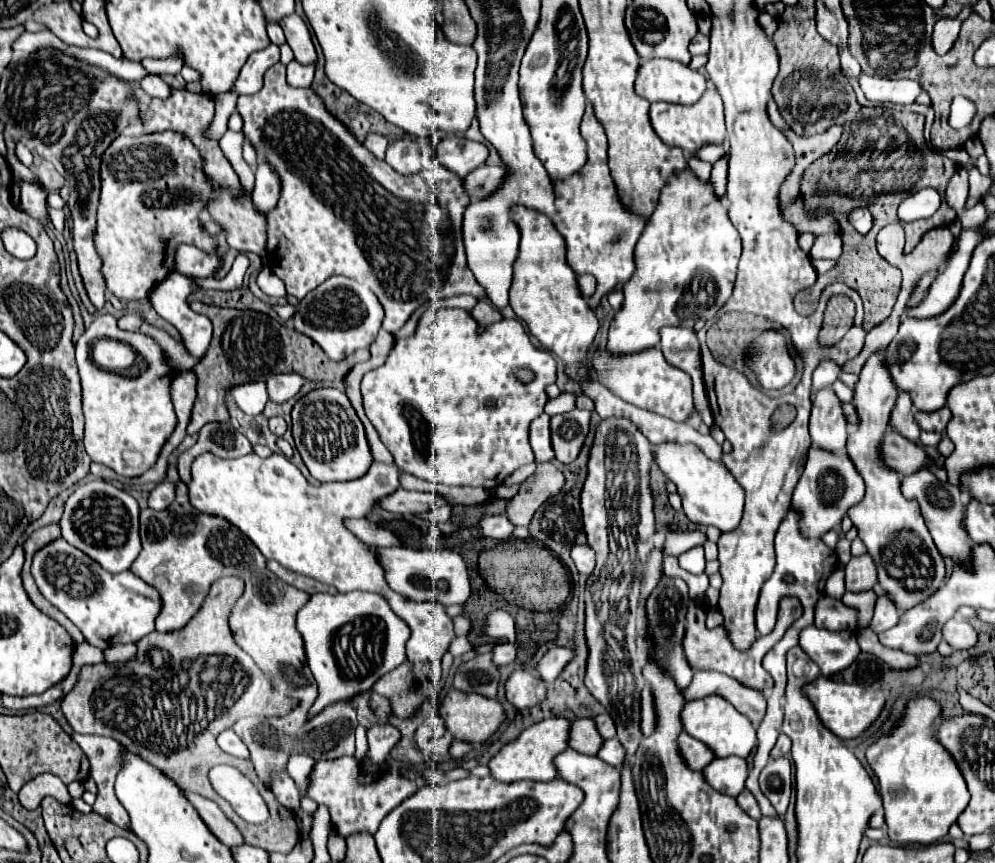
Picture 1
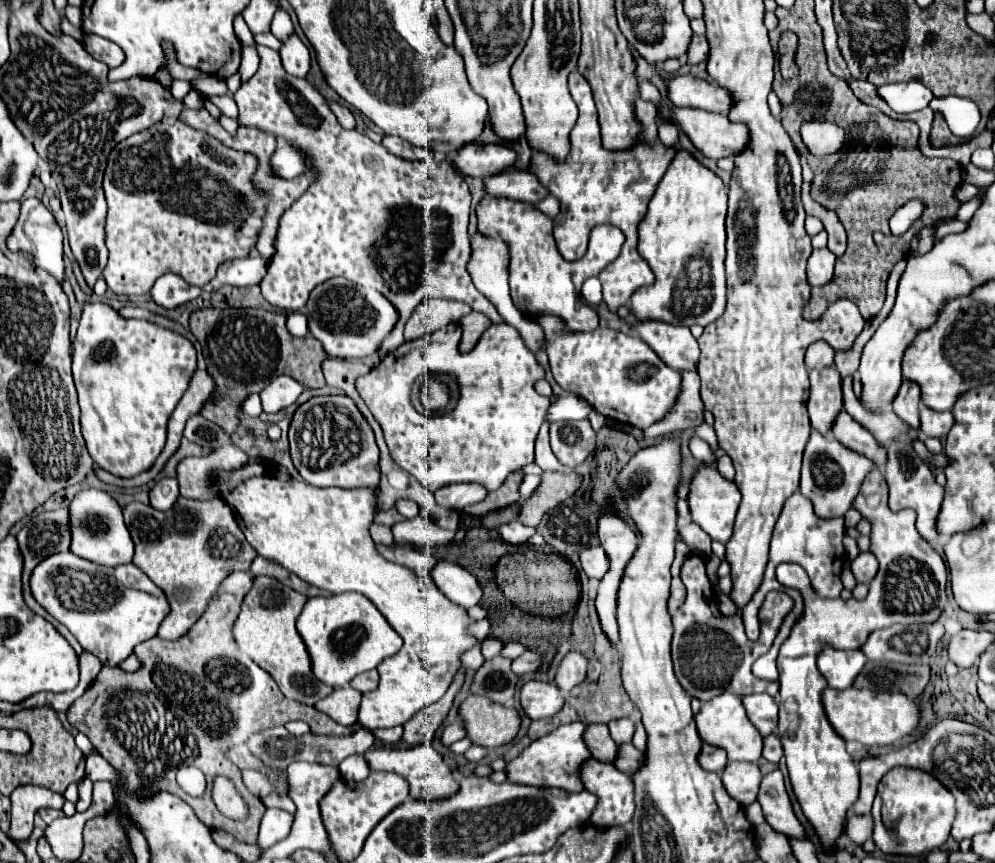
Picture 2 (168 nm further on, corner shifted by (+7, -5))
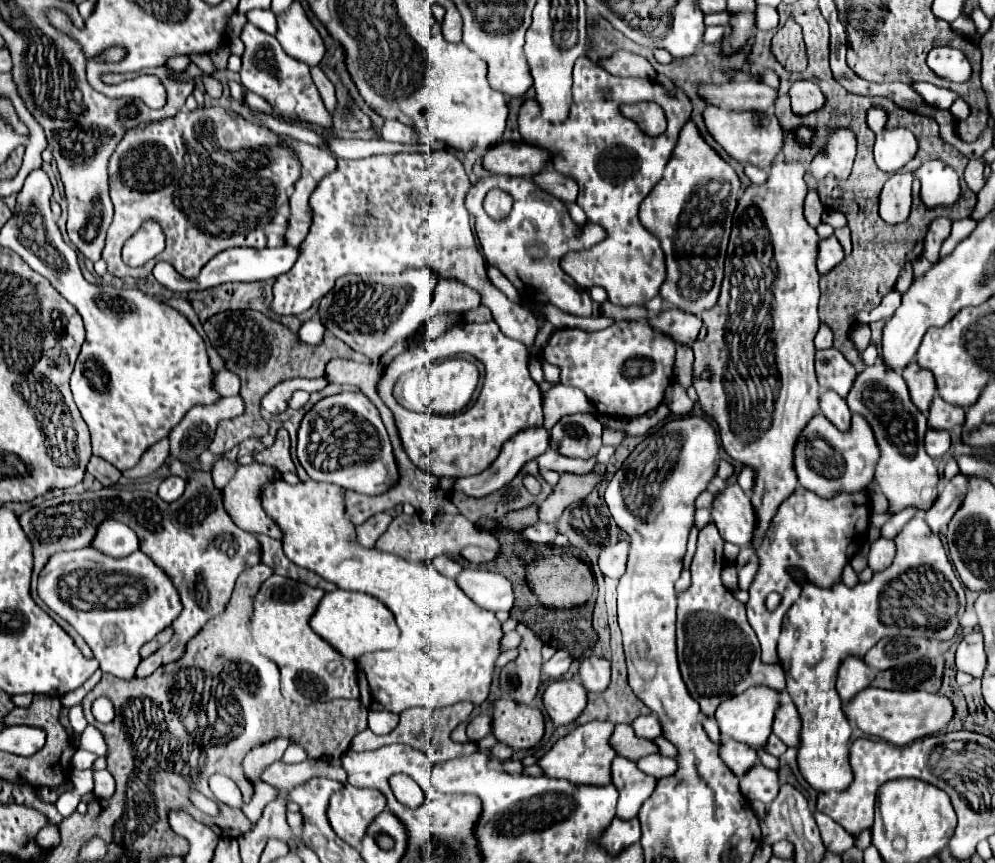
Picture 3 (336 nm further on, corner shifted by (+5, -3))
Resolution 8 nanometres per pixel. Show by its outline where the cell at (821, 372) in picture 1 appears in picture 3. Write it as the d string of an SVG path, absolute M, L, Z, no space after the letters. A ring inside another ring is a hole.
M821 323L819 333L817 333L817 337L815 337L815 347L817 347L817 349L827 349L827 347L831 347L831 345L833 345L833 333L831 333L831 329L829 329L825 323Z

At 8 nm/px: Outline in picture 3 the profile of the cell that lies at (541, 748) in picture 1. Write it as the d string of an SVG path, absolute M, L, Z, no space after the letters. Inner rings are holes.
M591 721L585 725L579 725L569 735L561 737L555 747L539 759L539 765L545 769L547 777L555 779L567 779L573 783L587 783L587 785L609 785L611 773L609 765L617 757L615 749L609 745L609 739L613 735L615 725L609 721Z

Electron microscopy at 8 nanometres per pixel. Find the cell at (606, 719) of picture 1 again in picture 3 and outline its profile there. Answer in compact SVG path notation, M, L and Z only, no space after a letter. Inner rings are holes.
M651 713L651 715L643 715L643 717L637 717L631 727L635 729L635 733L639 737L645 737L645 739L657 739L657 737L663 737L663 729L661 729L661 723L657 721L657 715Z

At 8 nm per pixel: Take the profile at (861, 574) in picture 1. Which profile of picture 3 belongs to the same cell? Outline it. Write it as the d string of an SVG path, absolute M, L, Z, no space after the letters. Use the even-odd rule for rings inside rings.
M879 539L871 545L871 551L869 551L869 567L873 571L881 571L881 569L887 569L891 563L893 563L893 557L895 557L895 545L893 545L893 539Z

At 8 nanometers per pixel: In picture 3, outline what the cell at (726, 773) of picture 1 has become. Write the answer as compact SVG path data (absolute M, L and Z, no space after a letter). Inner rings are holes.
M761 763L751 767L743 777L741 777L741 793L753 801L759 799L763 803L771 803L777 797L779 791L779 775L773 769L763 767Z

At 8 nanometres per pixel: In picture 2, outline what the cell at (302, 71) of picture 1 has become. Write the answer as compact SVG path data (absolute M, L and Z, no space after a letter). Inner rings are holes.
M291 35L287 39L287 43L281 47L279 55L281 55L283 67L289 75L295 75L295 77L305 77L307 75L311 55L309 55L309 49L301 43L301 39L297 35Z

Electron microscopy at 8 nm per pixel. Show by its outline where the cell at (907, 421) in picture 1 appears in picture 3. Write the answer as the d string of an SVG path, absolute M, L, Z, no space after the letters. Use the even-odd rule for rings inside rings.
M913 361L913 363L909 363L905 367L903 377L907 381L907 387L909 387L909 393L911 393L913 403L923 413L927 413L929 411L929 405L931 405L931 399L933 399L933 395L937 391L937 383L933 381L933 373L929 373L929 369L921 369Z

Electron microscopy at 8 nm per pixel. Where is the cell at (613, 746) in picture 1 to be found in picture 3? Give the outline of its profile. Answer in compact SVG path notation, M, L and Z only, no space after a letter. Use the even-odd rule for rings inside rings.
M655 753L655 755L643 757L641 761L637 761L637 767L641 771L645 771L645 773L657 777L657 779L661 779L661 777L669 777L669 775L673 775L677 771L677 761L669 759L665 755Z

